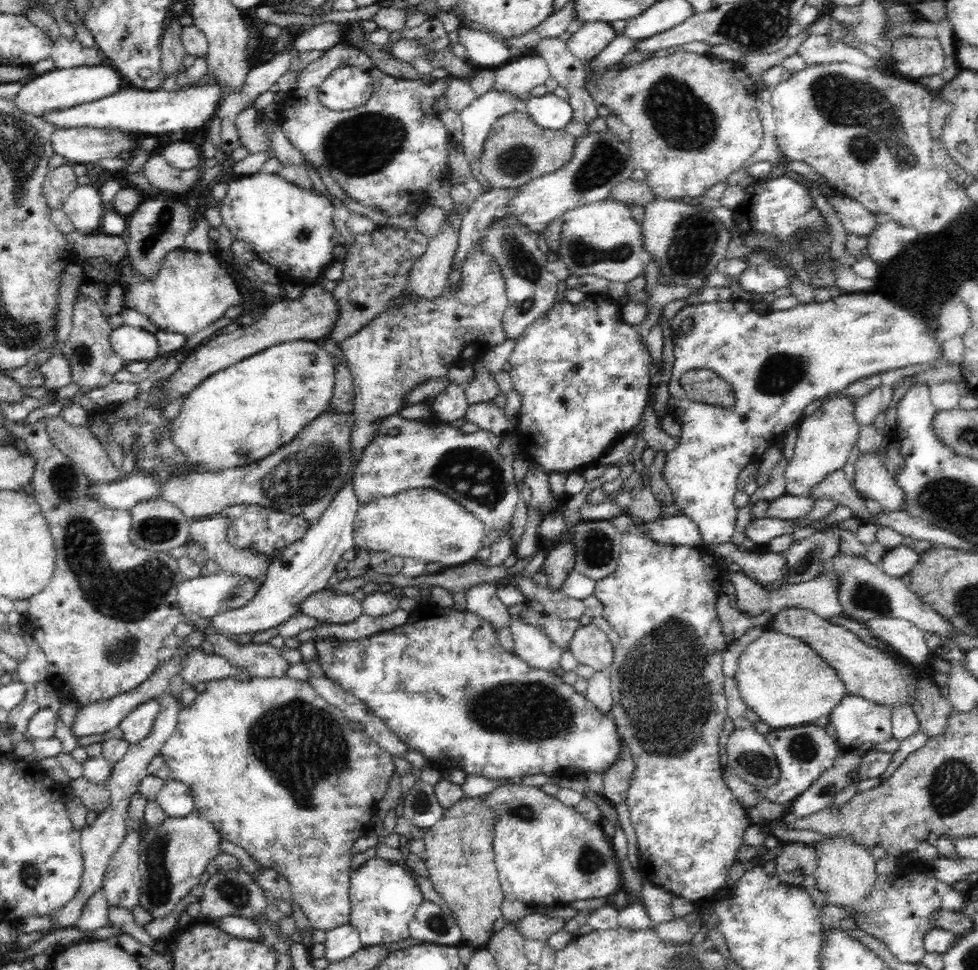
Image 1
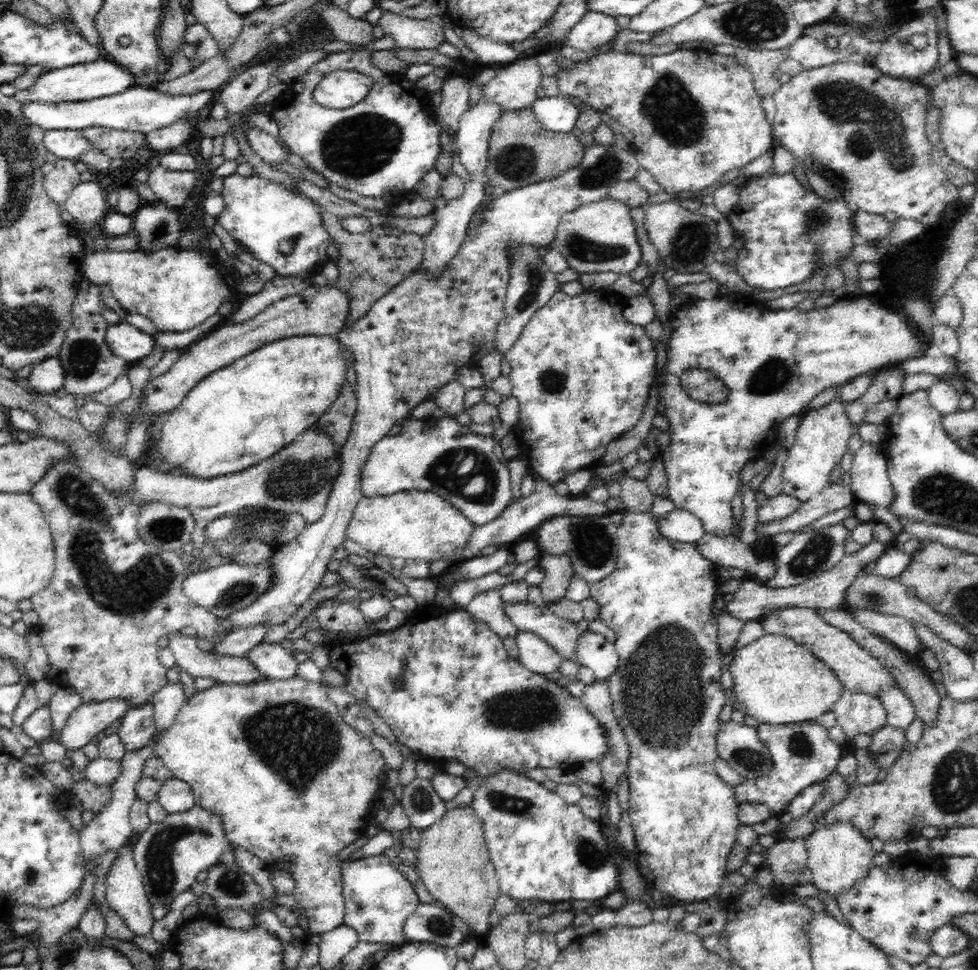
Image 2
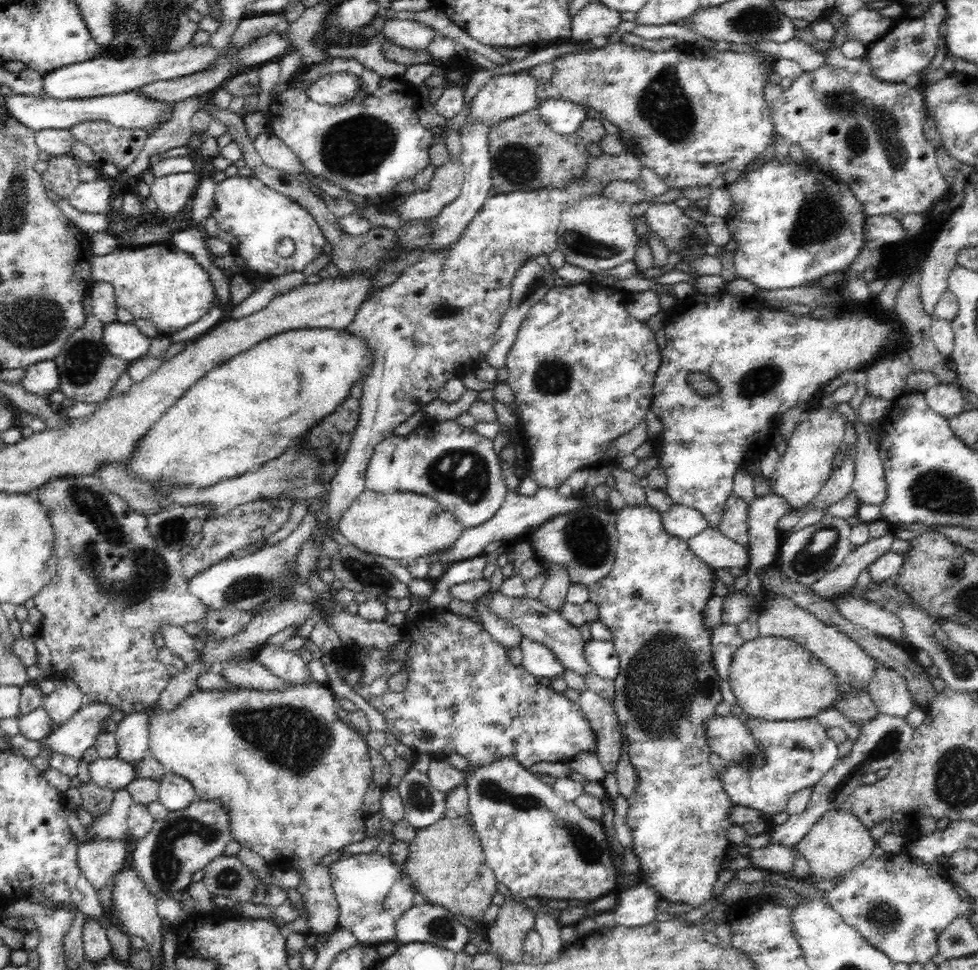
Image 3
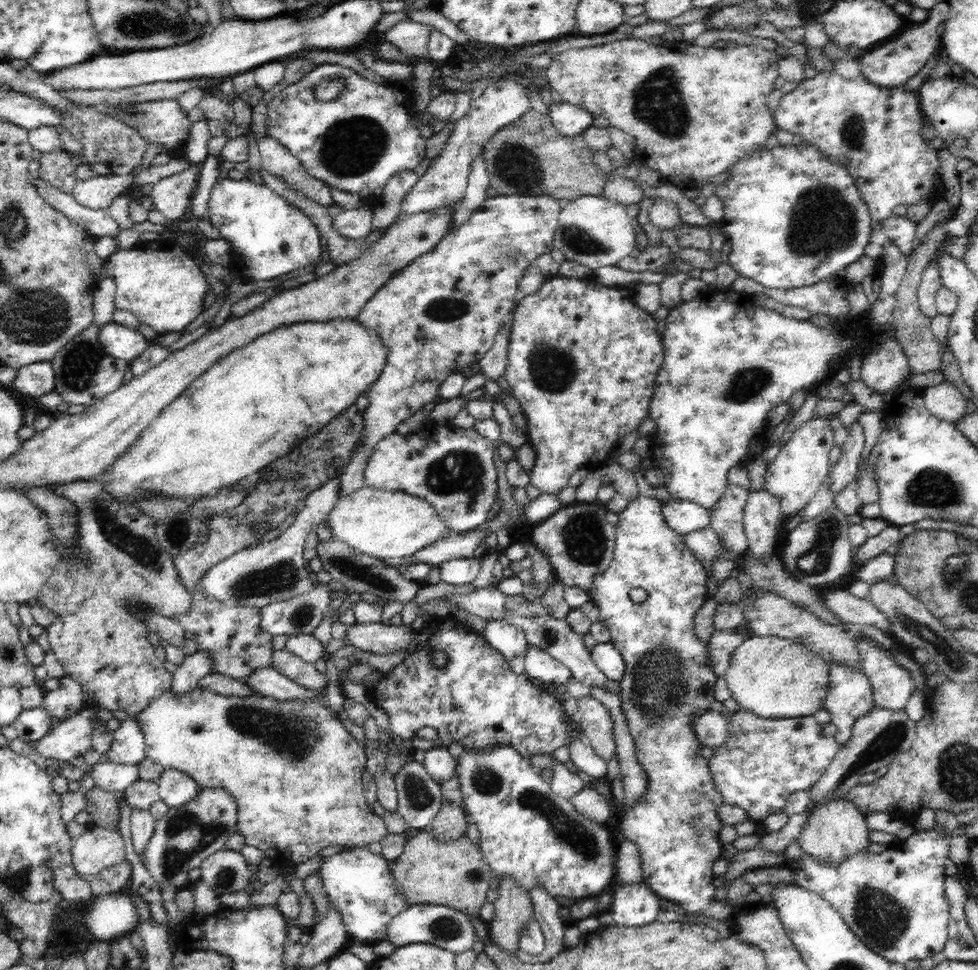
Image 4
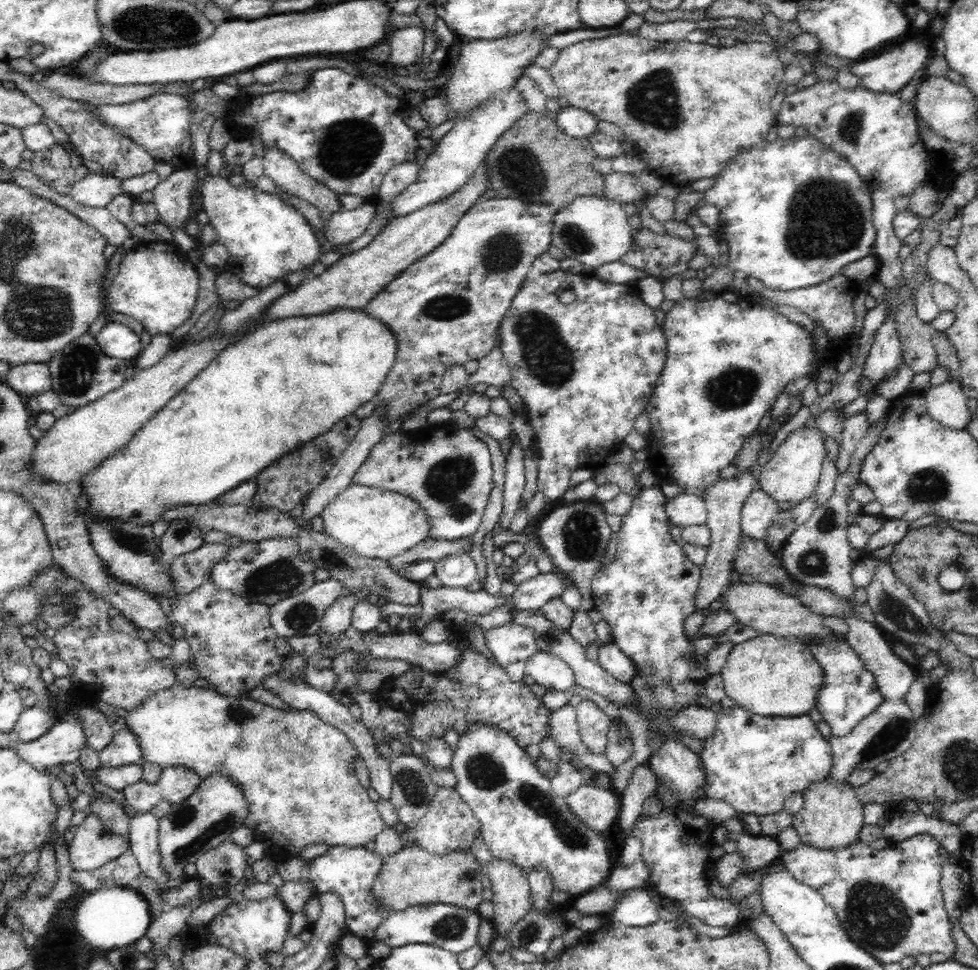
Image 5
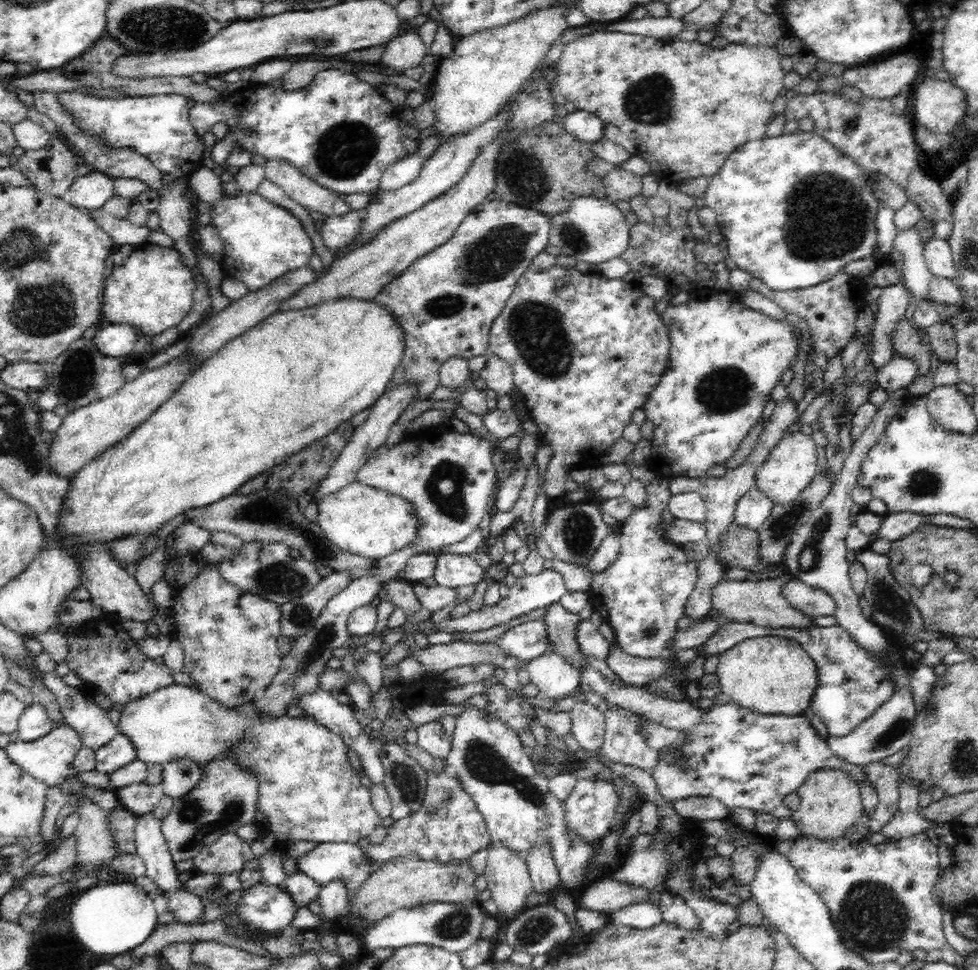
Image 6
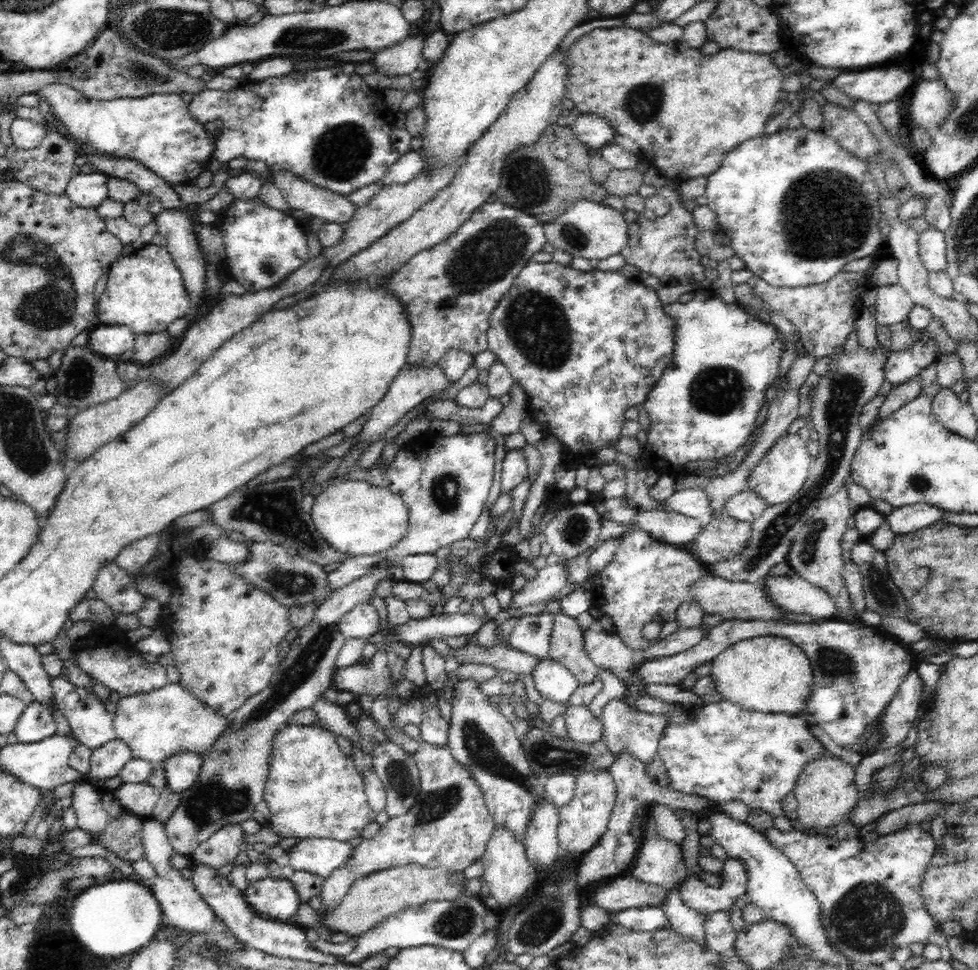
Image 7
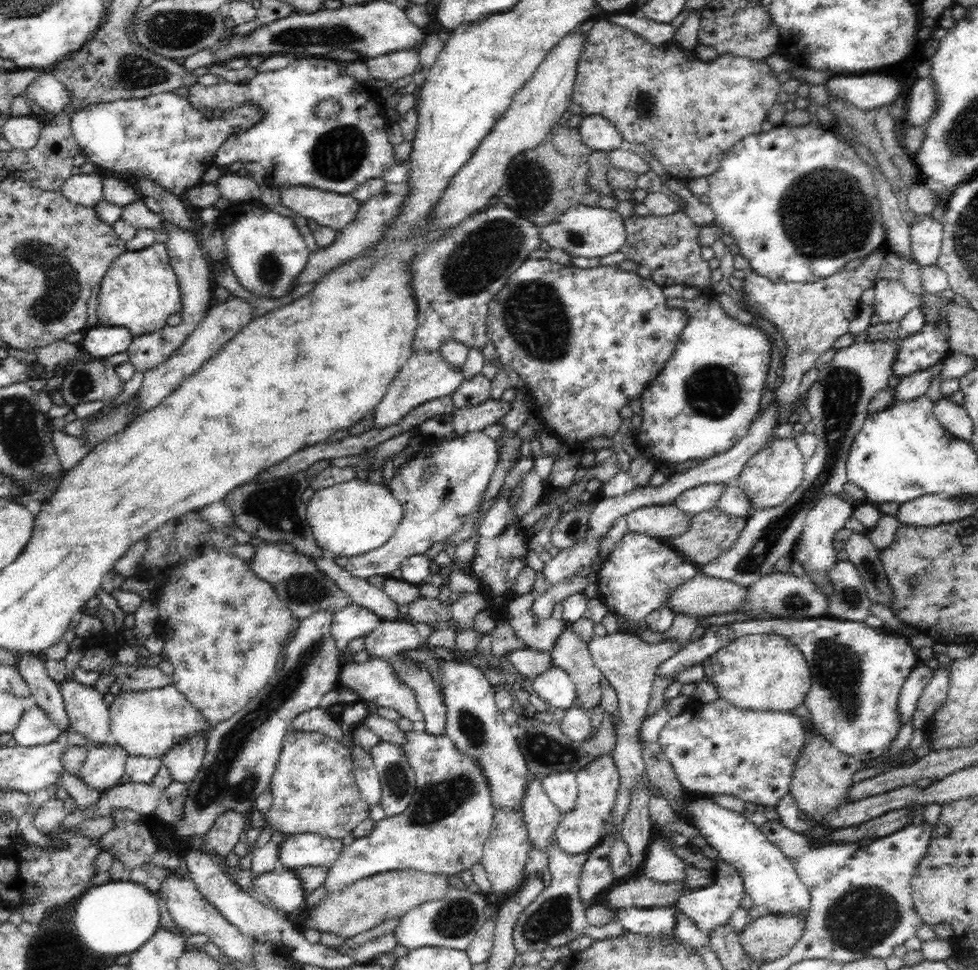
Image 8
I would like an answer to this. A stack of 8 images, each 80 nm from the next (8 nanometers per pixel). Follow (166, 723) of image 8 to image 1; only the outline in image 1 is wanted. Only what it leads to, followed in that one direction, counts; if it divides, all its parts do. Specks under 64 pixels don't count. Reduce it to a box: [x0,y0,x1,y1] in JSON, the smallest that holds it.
[161,677,396,930]

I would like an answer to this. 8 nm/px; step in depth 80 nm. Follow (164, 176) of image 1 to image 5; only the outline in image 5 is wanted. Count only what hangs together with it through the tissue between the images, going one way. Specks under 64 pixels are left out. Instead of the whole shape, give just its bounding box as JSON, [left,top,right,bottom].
[152,167,196,229]

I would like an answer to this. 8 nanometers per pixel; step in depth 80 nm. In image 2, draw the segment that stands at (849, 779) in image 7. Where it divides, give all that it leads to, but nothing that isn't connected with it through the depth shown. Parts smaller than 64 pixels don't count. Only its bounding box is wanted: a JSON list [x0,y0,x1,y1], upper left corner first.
[804,823,875,898]

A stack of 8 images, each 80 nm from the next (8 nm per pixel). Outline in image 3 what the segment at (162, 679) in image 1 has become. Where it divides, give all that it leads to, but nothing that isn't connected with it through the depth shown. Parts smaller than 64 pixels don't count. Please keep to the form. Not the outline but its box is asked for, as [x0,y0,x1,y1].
[41,702,116,762]

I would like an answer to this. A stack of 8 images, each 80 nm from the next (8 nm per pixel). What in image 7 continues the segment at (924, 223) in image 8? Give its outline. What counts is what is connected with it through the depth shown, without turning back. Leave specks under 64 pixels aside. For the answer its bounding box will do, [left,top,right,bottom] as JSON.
[918,226,946,272]

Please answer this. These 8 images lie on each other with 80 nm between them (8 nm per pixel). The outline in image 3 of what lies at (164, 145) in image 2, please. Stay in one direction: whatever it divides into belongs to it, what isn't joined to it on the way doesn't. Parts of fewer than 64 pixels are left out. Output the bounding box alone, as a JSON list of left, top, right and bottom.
[118,95,203,185]

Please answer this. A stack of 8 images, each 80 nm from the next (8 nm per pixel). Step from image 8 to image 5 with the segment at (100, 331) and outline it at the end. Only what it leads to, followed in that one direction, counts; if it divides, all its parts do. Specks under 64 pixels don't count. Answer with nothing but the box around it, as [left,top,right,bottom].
[95,322,142,359]

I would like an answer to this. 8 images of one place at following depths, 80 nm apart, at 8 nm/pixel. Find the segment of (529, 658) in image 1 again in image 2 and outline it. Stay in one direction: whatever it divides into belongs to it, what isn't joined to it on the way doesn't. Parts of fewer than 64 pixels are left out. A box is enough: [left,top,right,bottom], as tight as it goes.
[515,629,563,675]

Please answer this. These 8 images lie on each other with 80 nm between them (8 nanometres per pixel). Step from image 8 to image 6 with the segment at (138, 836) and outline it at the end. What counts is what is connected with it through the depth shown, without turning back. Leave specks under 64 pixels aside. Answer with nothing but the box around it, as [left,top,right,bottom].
[108,807,136,854]

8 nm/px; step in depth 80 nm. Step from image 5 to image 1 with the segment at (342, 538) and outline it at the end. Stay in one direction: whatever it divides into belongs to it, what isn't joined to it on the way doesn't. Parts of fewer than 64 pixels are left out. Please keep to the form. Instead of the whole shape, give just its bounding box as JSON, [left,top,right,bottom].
[354,489,488,568]

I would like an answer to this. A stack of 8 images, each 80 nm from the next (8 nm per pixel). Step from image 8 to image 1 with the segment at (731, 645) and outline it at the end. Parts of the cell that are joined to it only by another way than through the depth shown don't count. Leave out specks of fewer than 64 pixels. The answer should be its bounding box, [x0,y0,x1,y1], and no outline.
[734,629,847,729]

